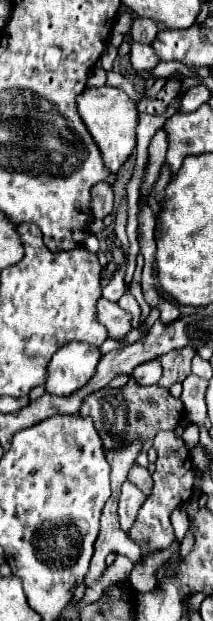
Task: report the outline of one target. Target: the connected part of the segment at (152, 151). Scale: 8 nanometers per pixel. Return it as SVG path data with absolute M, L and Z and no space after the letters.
M160 129L154 137L152 137L152 143L148 147L148 175L146 175L146 183L142 185L142 193L148 195L150 191L150 185L156 181L158 173L160 173L160 167L164 163L164 157L166 157L166 133Z

